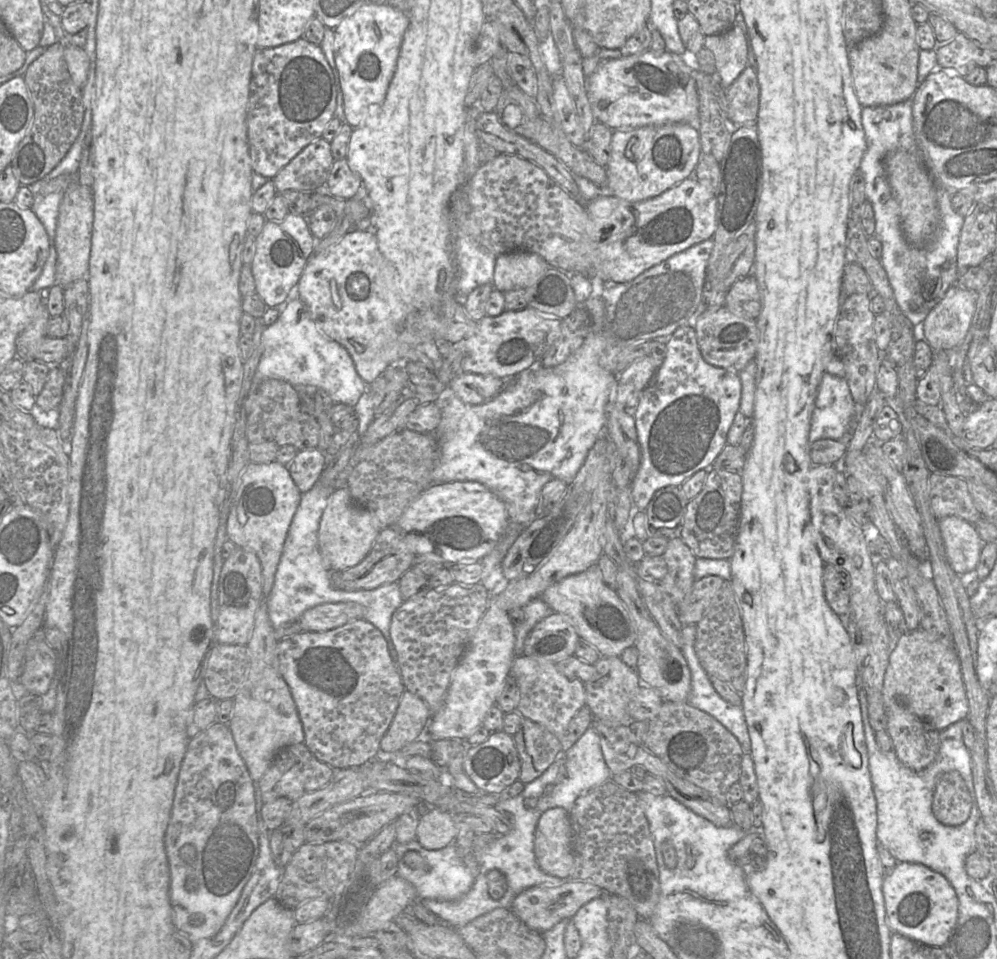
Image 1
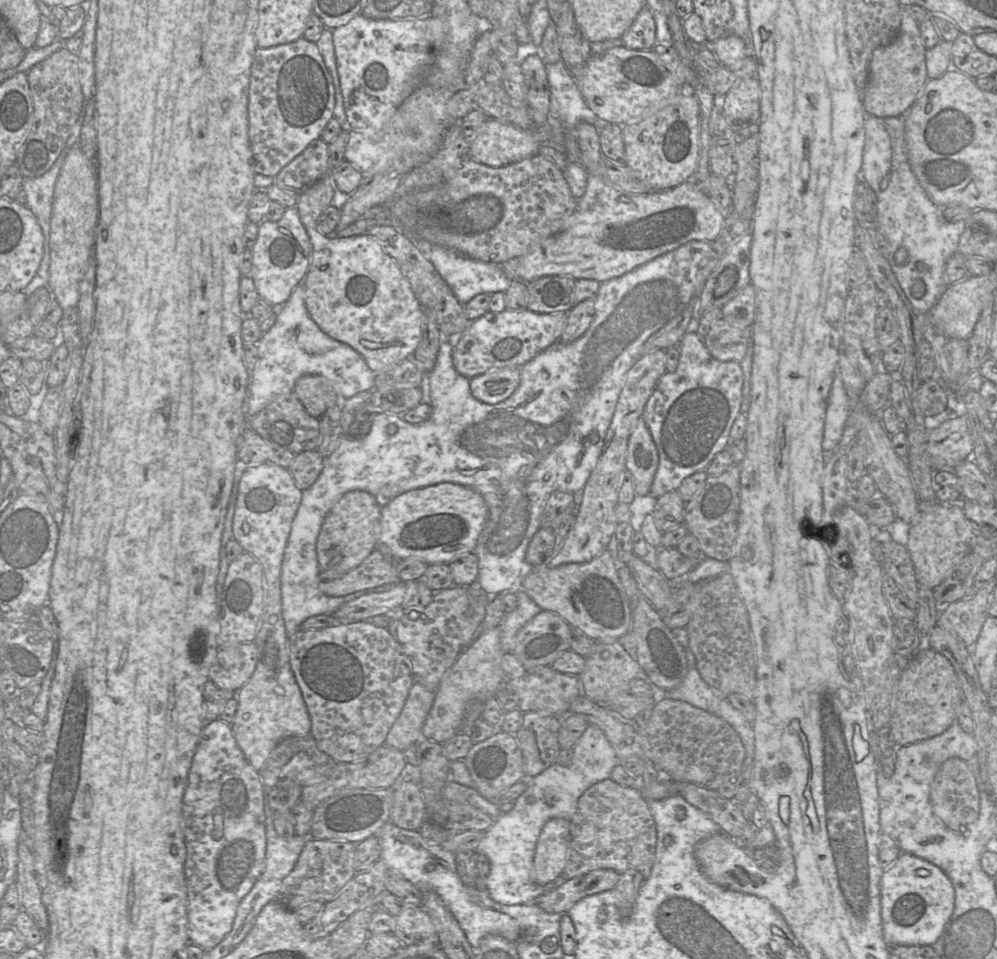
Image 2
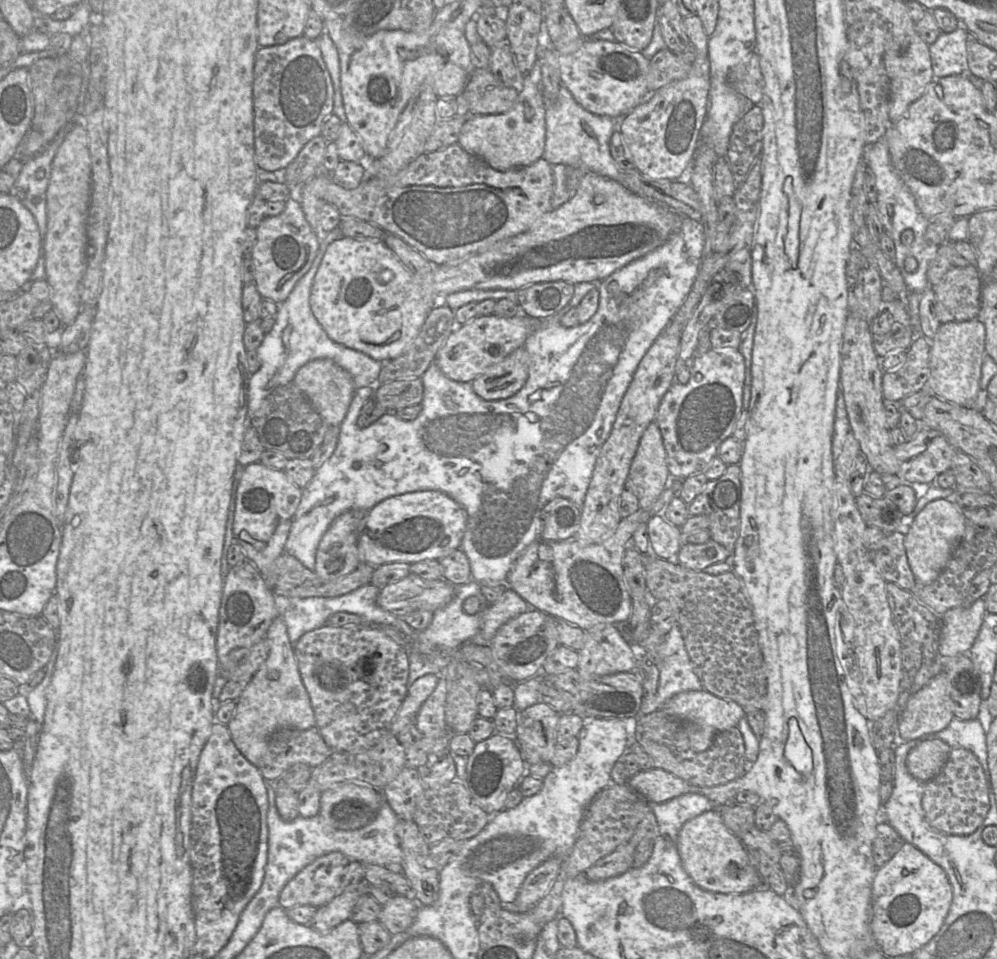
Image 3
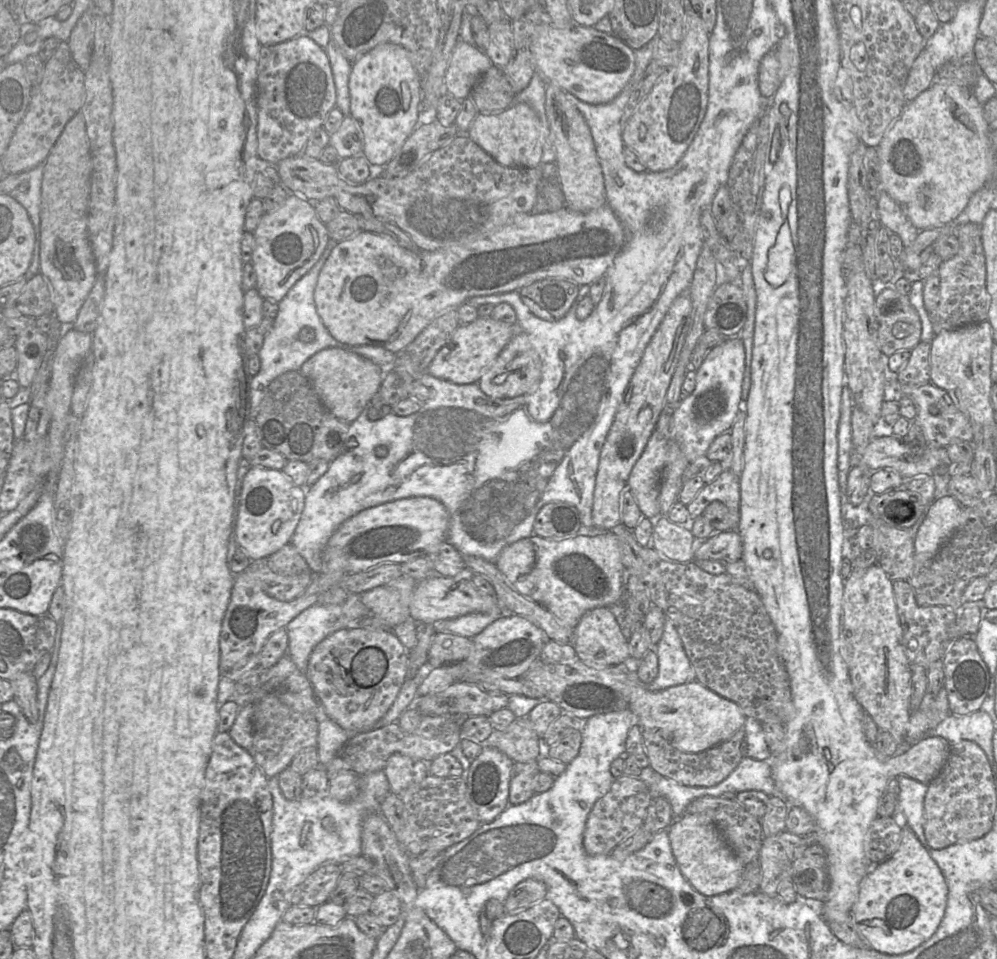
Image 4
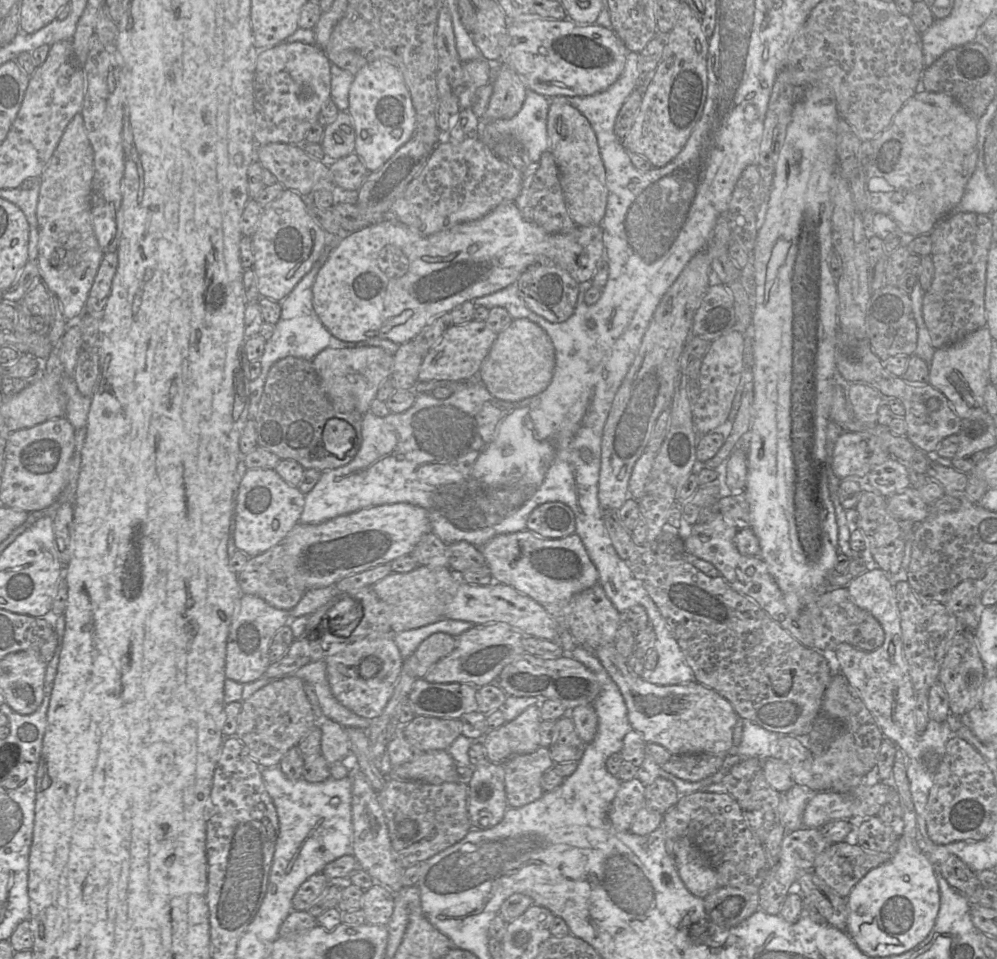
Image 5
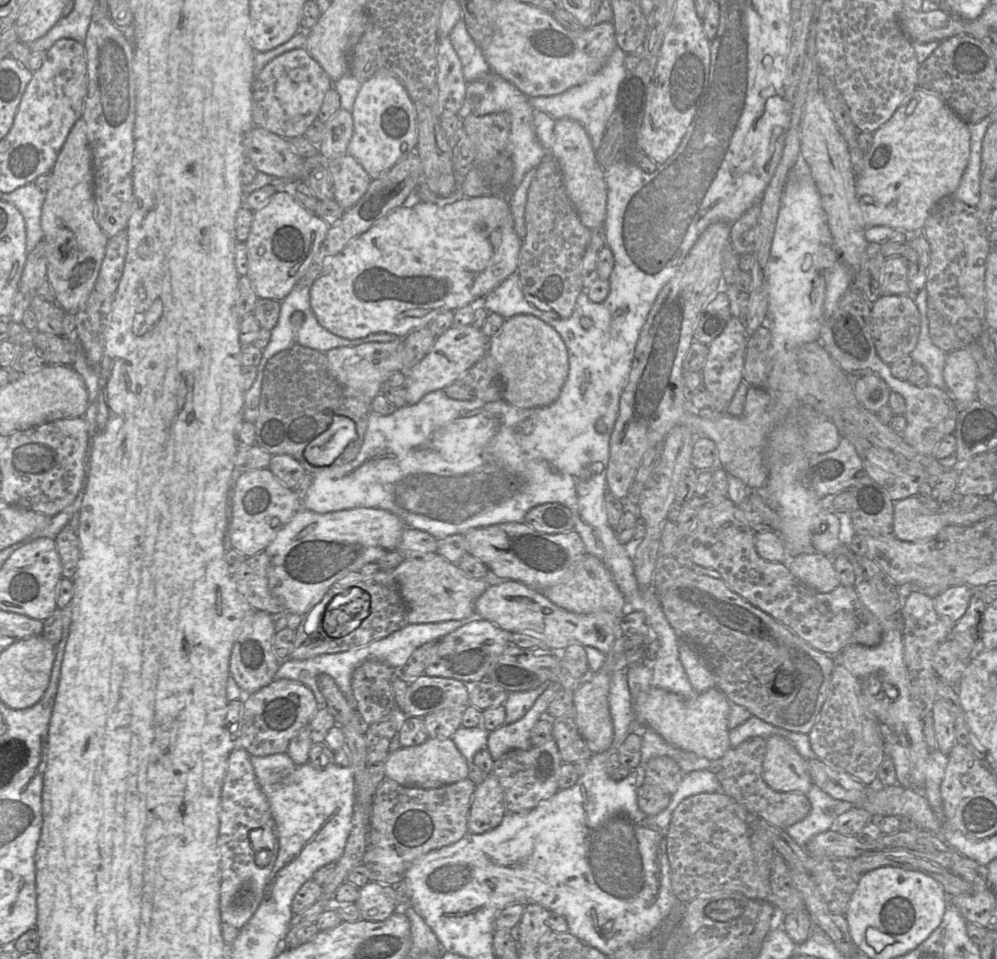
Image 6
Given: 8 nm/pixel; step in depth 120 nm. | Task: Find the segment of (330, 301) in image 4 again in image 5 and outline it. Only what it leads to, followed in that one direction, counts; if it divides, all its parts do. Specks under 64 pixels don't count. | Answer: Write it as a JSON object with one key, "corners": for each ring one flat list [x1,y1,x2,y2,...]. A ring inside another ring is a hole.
{"corners":[[515,202,502,203,484,217,437,232,429,236,422,236,415,230,400,223,396,218,384,220,348,234,341,239,338,245,329,253,328,259,319,270,313,284,313,306,316,314,327,330,336,338,347,342,366,341,373,338,387,339,397,344,413,340,422,329,435,317,451,312,466,301,486,296,499,291,512,283,516,283,519,276,531,265,536,263,554,263,565,269,578,282,591,281,598,262,605,257,603,229,601,225,577,226,567,233,550,234,534,224,525,220]]}

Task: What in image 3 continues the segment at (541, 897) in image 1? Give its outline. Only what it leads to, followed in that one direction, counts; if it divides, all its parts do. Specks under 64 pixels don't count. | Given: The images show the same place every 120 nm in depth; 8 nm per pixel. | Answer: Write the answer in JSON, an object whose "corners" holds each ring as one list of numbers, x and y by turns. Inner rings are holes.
{"corners":[[628,843,619,845,613,852,588,868,584,876,596,882,624,874,632,867,635,848]]}

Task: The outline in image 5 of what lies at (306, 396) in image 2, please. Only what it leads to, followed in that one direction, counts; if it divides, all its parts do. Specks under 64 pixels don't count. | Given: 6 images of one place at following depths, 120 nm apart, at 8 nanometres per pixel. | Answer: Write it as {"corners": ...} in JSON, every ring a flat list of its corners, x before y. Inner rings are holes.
{"corners":[[373,346,325,348,312,359,312,366,334,409,341,413,365,414,370,410,380,385,391,377,394,354]]}

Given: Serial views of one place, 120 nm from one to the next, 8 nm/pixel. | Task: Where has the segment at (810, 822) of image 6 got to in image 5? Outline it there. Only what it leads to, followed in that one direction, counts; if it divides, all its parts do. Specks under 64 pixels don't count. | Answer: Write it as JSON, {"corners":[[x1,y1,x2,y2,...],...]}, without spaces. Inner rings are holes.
{"corners":[[794,784,786,792,781,793,777,807,777,818,787,833,803,827,803,812,813,793,815,792,808,787,797,784]]}

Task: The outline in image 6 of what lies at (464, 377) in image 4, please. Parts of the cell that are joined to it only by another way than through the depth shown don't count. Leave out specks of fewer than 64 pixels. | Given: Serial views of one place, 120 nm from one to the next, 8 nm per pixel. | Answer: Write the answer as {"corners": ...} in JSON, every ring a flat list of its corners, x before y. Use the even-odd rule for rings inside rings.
{"corners":[[472,325,451,327,442,335,436,337,427,355,409,372,405,372,408,405,416,404,430,392,444,390,463,376,487,353,489,340,480,329]]}

